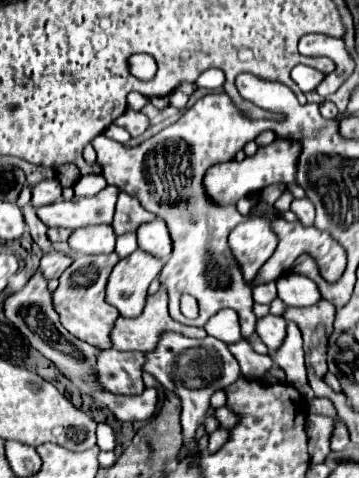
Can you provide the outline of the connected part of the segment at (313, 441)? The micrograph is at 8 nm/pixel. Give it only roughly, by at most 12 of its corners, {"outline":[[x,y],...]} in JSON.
{"outline":[[308,416],[310,460],[330,454],[332,418]]}

